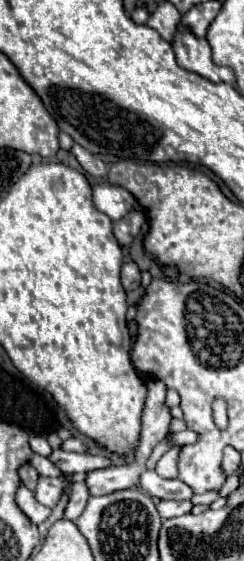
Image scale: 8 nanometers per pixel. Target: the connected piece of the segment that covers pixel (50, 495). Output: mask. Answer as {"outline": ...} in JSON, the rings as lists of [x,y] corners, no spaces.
{"outline":[[[40,477],[38,479],[38,485],[36,485],[36,491],[34,491],[34,497],[38,503],[46,505],[46,507],[54,507],[62,495],[62,481],[60,479],[54,479],[54,477]]]}

